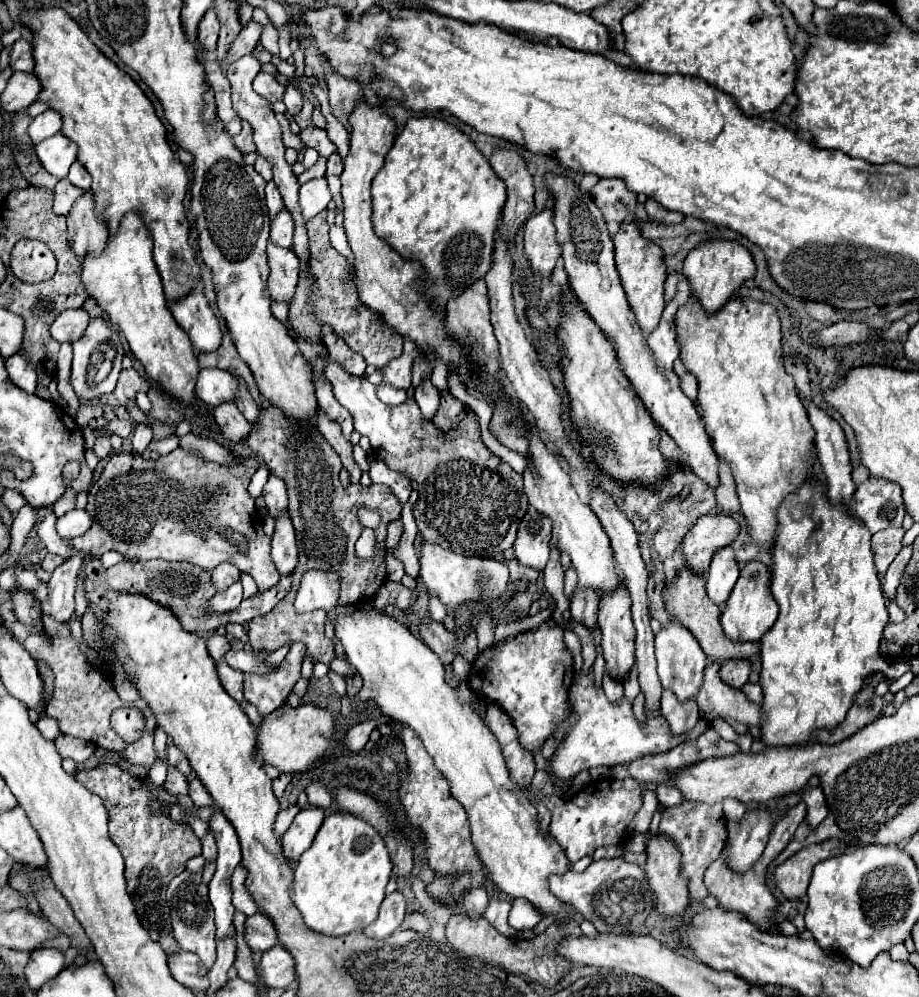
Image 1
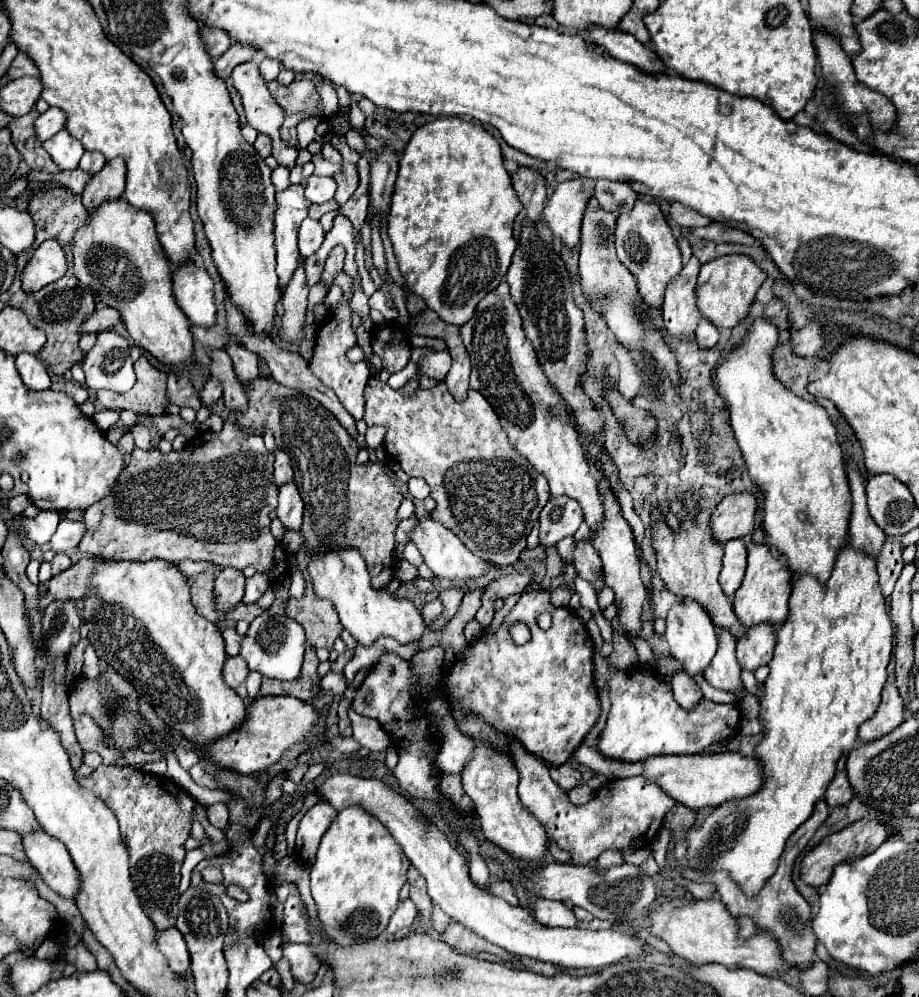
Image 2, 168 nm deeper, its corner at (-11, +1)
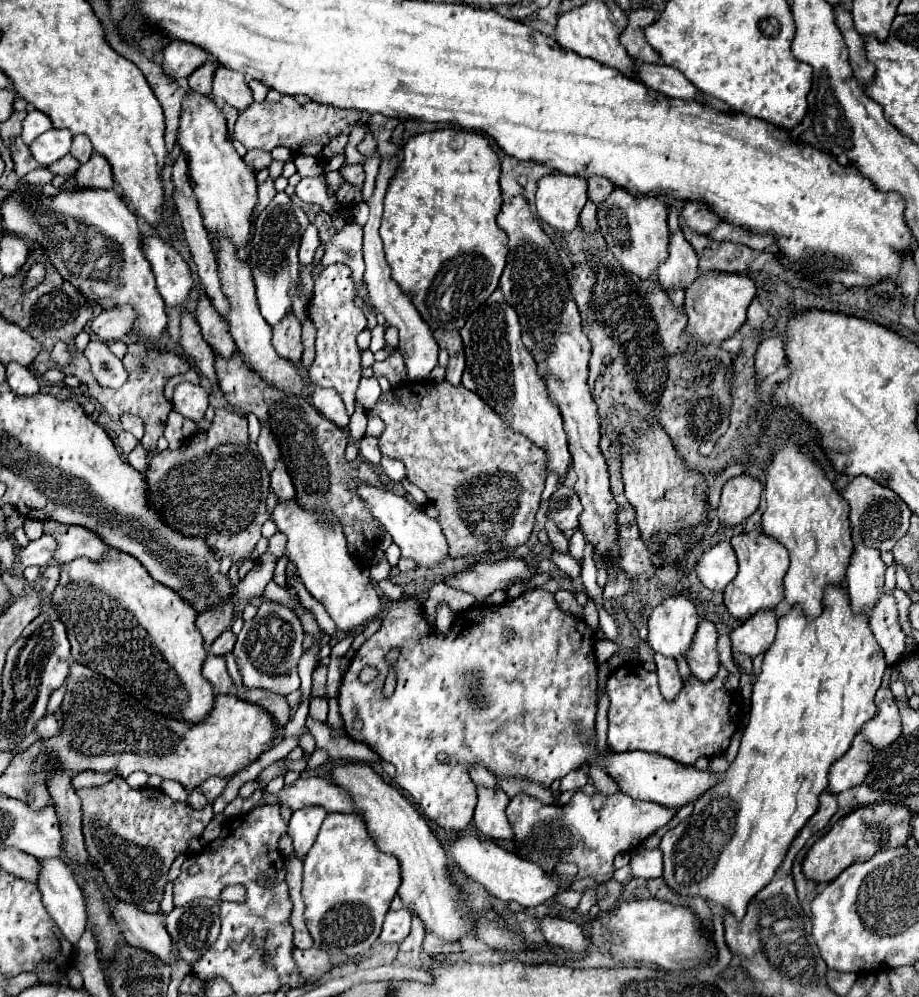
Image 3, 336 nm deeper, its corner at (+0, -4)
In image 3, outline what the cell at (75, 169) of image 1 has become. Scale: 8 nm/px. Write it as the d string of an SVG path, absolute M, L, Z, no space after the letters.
M74 136L70 154L72 154L80 164L88 162L88 160L90 160L90 156L92 156L92 152L94 152L94 150L92 150L92 144L90 144L88 136Z

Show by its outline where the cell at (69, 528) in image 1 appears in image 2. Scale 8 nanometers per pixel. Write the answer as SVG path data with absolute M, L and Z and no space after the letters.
M63 519L53 535L53 539L49 541L51 551L53 553L67 553L69 549L75 549L81 541L81 537L85 535L85 525L81 521L67 521Z

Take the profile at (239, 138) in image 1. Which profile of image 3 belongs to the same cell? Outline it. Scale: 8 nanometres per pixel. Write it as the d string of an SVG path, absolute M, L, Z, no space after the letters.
M248 150L246 156L244 156L246 164L250 164L252 168L256 170L262 170L262 168L268 168L270 162L272 162L272 156L270 152L262 152L262 150Z

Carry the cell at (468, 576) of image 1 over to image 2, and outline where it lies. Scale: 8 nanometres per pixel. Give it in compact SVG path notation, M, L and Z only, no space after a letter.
M421 515L417 517L417 525L411 531L409 539L417 545L417 549L423 555L423 561L429 565L429 569L439 575L439 577L447 577L451 581L469 581L469 579L477 579L481 575L485 575L489 571L489 565L479 559L477 555L473 555L463 543L461 539L457 539L457 535L453 535L453 531L449 531L445 525L435 523L431 519L431 515Z

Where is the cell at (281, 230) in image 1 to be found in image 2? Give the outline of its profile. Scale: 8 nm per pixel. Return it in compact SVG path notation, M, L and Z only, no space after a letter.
M307 217L303 221L301 229L299 229L299 251L301 251L301 257L313 255L321 247L323 239L325 239L325 231L323 231L321 223Z

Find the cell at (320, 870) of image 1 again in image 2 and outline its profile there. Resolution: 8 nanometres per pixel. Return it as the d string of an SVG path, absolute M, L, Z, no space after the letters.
M319 801L299 823L297 849L303 861L315 861L311 867L311 895L327 937L343 947L383 937L411 865L389 831L361 807L347 807L337 815L327 801Z

